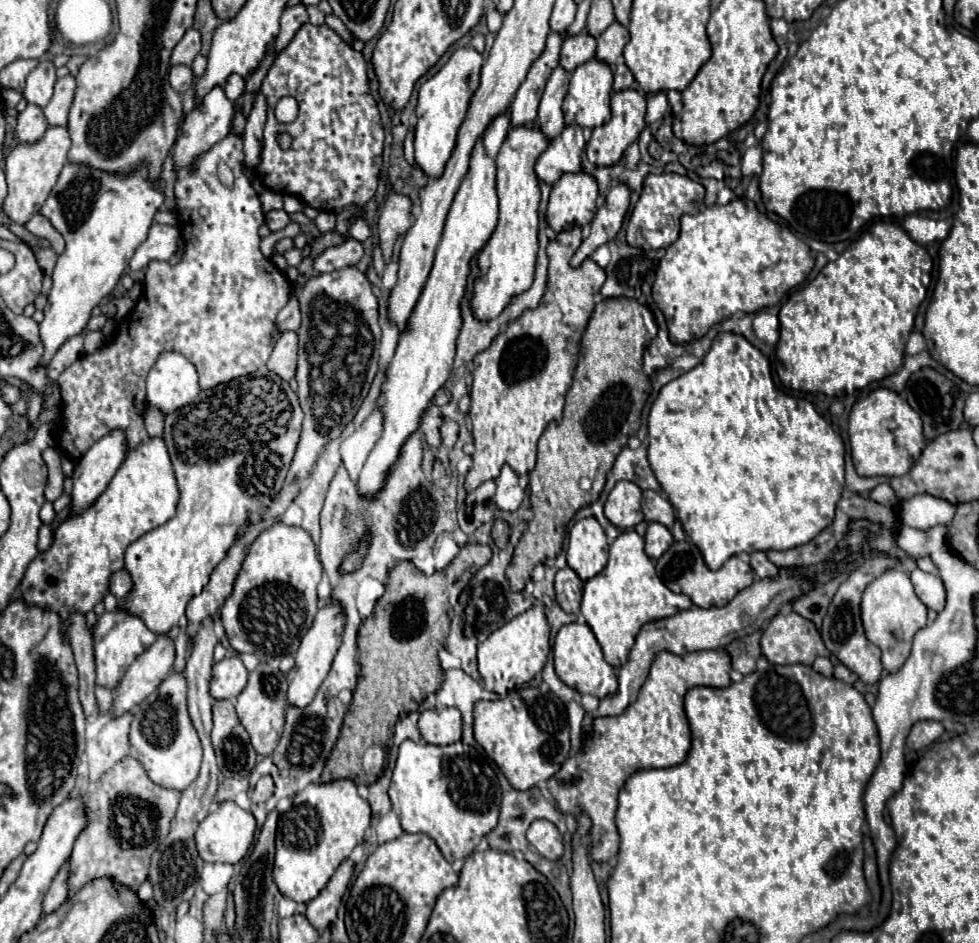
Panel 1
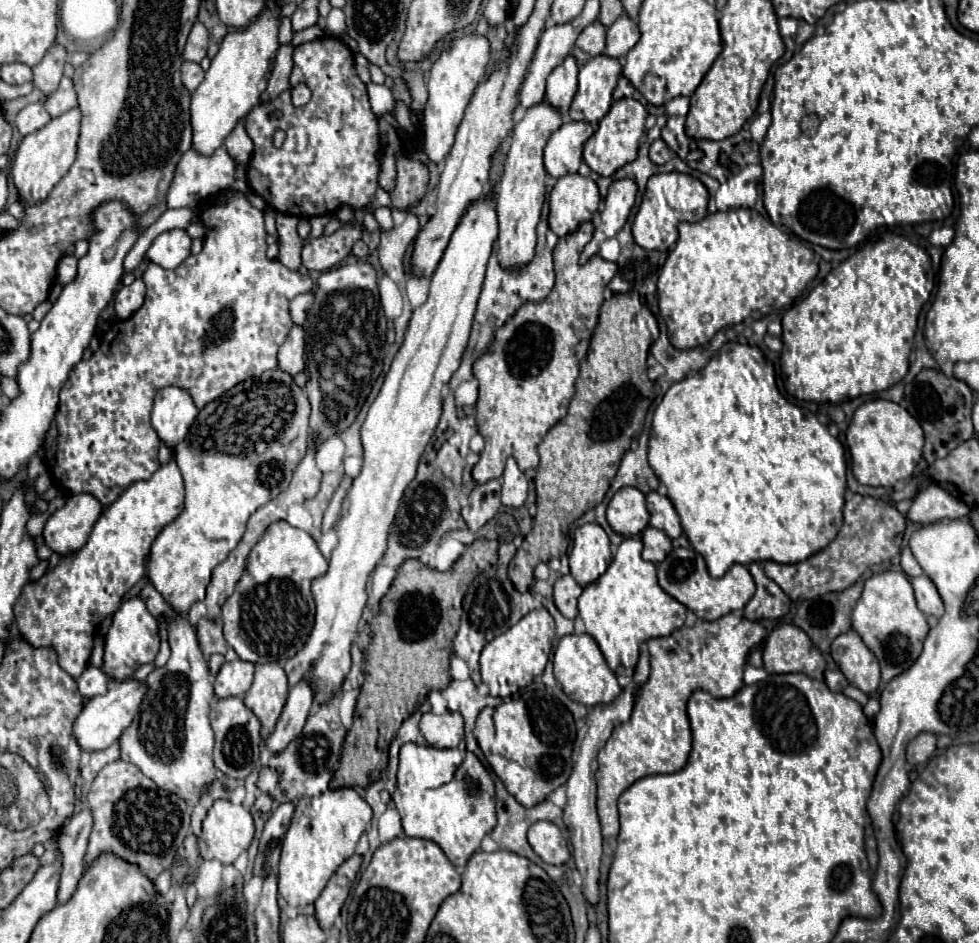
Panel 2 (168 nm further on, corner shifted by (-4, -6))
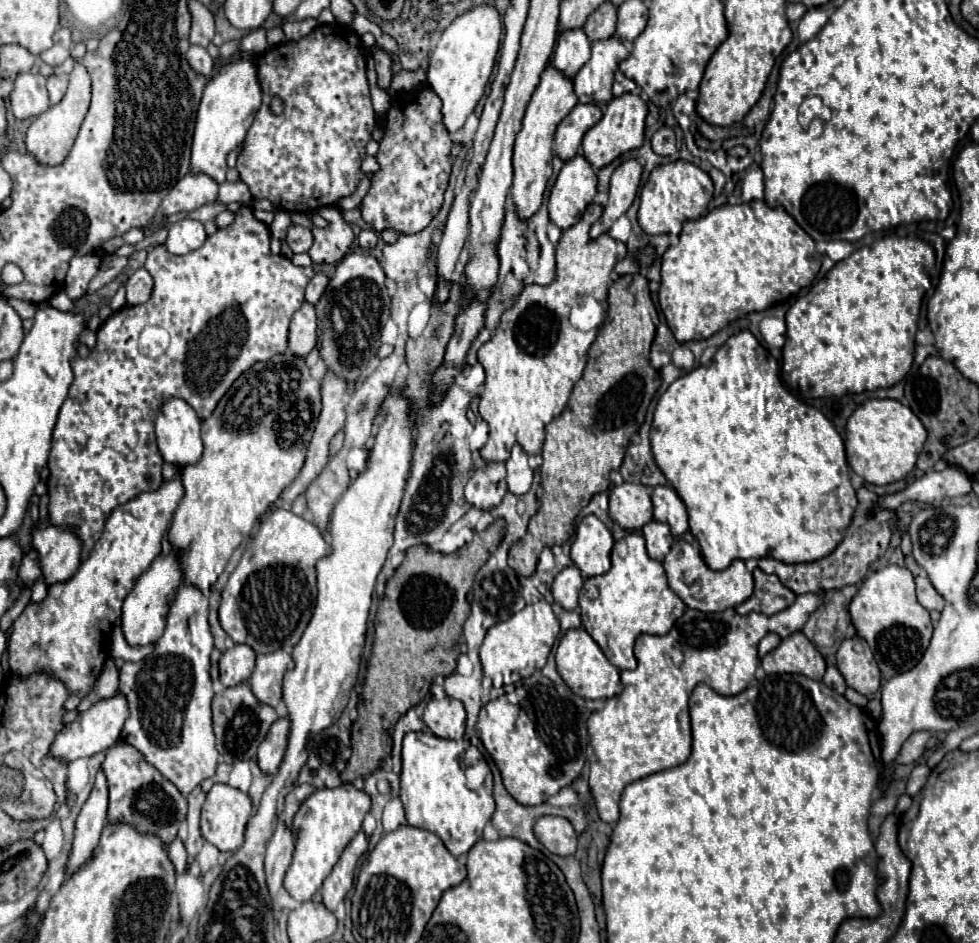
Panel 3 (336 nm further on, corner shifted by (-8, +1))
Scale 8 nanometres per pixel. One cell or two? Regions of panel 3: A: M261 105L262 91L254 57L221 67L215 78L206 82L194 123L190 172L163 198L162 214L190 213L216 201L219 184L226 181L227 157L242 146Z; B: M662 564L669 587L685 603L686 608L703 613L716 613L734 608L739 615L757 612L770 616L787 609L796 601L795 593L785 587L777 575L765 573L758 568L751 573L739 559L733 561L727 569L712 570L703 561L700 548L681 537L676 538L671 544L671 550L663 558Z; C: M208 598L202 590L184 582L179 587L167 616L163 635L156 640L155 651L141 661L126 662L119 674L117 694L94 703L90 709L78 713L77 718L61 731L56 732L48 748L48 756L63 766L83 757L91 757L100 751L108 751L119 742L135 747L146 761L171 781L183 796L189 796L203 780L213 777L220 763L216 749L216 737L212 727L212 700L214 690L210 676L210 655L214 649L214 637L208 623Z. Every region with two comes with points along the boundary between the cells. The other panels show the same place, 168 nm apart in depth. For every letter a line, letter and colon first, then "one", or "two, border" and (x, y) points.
A: two, border (189, 172), (205, 174), (218, 184)
B: two, border (752, 573), (753, 588), (750, 595), (733, 607)
C: two, border (117, 694), (121, 694), (126, 700), (127, 708), (127, 715), (119, 735), (121, 740)

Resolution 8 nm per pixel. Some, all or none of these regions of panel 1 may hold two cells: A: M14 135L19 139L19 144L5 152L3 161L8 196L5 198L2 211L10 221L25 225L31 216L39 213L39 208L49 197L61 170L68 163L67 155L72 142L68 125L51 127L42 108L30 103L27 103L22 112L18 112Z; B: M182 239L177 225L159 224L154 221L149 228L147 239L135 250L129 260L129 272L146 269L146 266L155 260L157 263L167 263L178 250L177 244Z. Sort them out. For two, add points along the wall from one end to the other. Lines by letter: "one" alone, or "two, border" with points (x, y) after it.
A: two, border (48, 125), (42, 136), (34, 142), (19, 141)
B: one

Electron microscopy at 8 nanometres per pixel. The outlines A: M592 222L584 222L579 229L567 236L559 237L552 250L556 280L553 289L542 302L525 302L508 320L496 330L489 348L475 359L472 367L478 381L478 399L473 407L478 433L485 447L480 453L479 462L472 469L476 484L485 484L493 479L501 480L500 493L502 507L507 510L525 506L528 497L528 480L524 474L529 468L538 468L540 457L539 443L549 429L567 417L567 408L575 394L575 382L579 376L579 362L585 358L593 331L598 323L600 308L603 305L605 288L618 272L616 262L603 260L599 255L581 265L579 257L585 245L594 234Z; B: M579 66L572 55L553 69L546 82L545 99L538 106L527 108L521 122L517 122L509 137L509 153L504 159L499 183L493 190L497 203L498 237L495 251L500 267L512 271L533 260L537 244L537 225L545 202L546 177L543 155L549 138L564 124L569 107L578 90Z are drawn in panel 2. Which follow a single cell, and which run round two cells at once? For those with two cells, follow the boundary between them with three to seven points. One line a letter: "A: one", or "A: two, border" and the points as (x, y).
A: two, border (523, 473), (518, 468), (516, 462), (510, 457), (504, 464), (501, 479)
B: two, border (543, 101), (547, 101), (565, 116)

